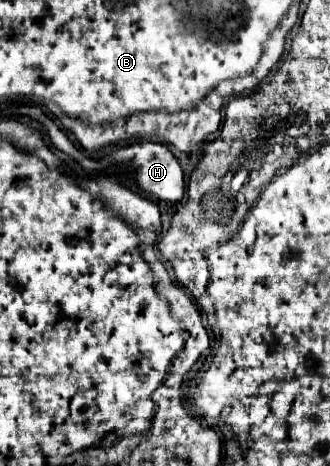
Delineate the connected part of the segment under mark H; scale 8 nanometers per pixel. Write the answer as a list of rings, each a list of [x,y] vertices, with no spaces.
[[[137,142],[131,144],[127,148],[119,148],[113,154],[109,154],[109,162],[111,160],[123,160],[123,162],[131,162],[133,166],[137,166],[137,184],[145,194],[151,194],[159,200],[165,202],[179,202],[183,198],[185,192],[185,182],[183,182],[183,170],[177,162],[177,158],[159,142]]]

